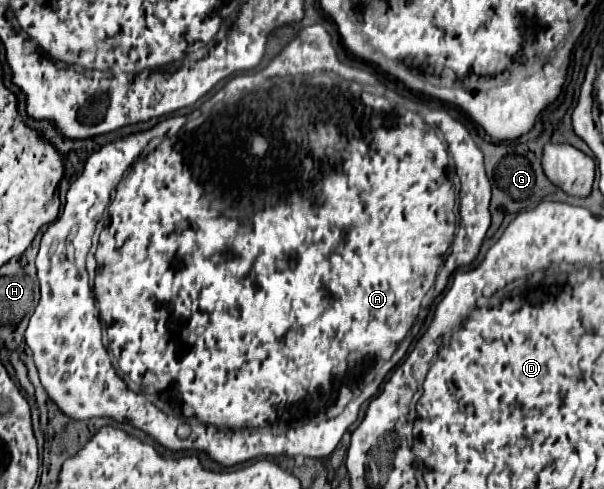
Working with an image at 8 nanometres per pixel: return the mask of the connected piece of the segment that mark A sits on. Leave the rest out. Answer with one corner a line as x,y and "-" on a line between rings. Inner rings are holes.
314,24
314,26
306,26
306,28
300,28
300,30
298,30
298,32
296,32
296,36
294,36
294,38
292,38
292,42
290,42
290,44
286,44
286,46
284,46
284,48
282,48
282,50
280,50
280,54
278,54
278,56
276,56
276,58
272,58
272,60
270,60
270,62
268,62
268,66
266,66
266,68
262,68
262,70
258,70
258,72
254,72
254,74
244,74
244,76
234,76
234,78
232,78
232,80
230,80
230,82
228,82
228,84
226,84
226,86
224,86
224,88
222,88
222,90
220,90
220,92
216,92
216,94
214,94
214,96
212,96
212,98
210,98
210,100
208,100
208,102
204,102
204,104
202,104
202,106
200,106
200,108
198,108
198,110
194,110
194,112
192,112
192,114
188,114
188,116
183,116
183,115
177,115
177,116
171,116
171,117
170,117
170,118
167,118
167,119
166,119
166,120
163,120
163,121
161,121
161,122
160,122
160,123
159,123
159,124
157,124
157,125
156,125
156,126
154,126
154,127
153,127
153,128
150,128
150,130
144,130
144,131
141,131
141,132
132,132
132,134
128,134
128,136
124,136
124,138
120,138
120,140
116,140
116,142
110,142
110,144
106,144
106,146
102,146
102,148
100,148
100,150
98,150
98,152
94,152
94,154
92,154
92,156
90,156
90,158
88,158
88,162
86,162
86,166
84,166
84,172
82,172
82,174
80,174
80,178
78,178
78,180
76,180
76,182
74,182
74,184
72,184
72,186
70,186
70,188
68,188
68,194
66,194
66,204
64,204
64,210
62,210
62,212
60,212
60,214
58,214
58,218
56,218
56,220
54,220
54,224
50,224
50,226
48,226
48,228
46,228
46,232
44,232
44,236
42,236
42,242
40,242
40,252
38,252
38,256
36,256
36,270
38,270
38,280
40,280
40,302
38,302
38,306
36,306
36,310
34,310
34,314
32,314
32,318
30,318
30,324
28,324
28,330
26,330
26,344
28,344
28,346
30,346
30,350
32,350
32,352
34,352
34,362
36,362
36,368
38,368
38,372
40,372
40,382
42,382
42,386
44,386
44,390
46,390
46,392
48,392
48,396
50,396
50,400
54,400
54,404
56,404
56,406
58,406
58,410
62,410
62,414
66,414
66,416
70,416
70,418
74,418
74,420
90,420
90,418
114,418
114,420
116,420
116,422
128,422
128,424
130,424
130,426
134,426
134,428
138,428
138,430
142,430
142,432
146,432
146,434
148,434
148,436
150,436
150,438
154,438
154,440
156,440
156,442
158,442
158,444
160,444
160,446
164,446
164,448
166,448
166,450
170,450
170,452
180,452
180,450
198,450
198,452
204,452
204,454
206,454
206,456
208,456
208,458
210,458
210,460
214,460
214,462
218,462
218,464
220,464
220,466
236,466
236,464
242,464
242,462
246,462
246,460
252,460
252,458
256,458
256,456
288,456
288,458
294,458
294,456
306,456
306,458
326,458
326,456
330,456
330,454
332,454
332,450
334,450
334,448
336,448
336,444
338,444
338,440
340,440
340,438
342,438
342,434
344,434
344,432
346,432
346,430
348,430
348,426
350,426
350,424
354,424
354,422
356,422
356,418
358,418
358,410
360,410
360,406
362,406
362,404
364,404
364,400
368,400
368,398
372,398
372,396
374,396
374,394
376,394
376,392
378,392
378,388
380,388
380,384
382,384
382,380
384,380
384,376
386,376
386,374
388,374
388,372
390,372
390,370
392,370
392,368
394,368
394,366
396,366
396,364
398,364
398,362
400,362
400,360
402,360
402,356
404,356
404,354
406,354
406,350
408,350
408,346
410,346
410,344
412,344
412,342
402,342
402,338
404,338
404,336
406,336
406,334
408,334
408,332
410,332
410,326
412,326
412,324
414,324
414,318
416,318
416,316
418,316
418,310
420,310
420,304
422,304
422,298
424,298
424,296
434,296
434,299
436,299
436,298
437,298
437,297
438,297
438,296
439,296
439,295
441,295
441,294
442,294
442,293
443,293
443,292
442,292
442,291
444,291
444,290
445,290
445,288
446,288
446,284
448,284
448,278
450,278
450,274
452,274
452,272
454,272
454,270
456,270
456,268
460,268
460,266
468,266
468,264
470,264
470,262
474,262
474,258
476,258
476,256
478,256
478,252
480,252
480,246
482,246
482,242
484,242
484,238
486,238
486,232
488,232
488,228
490,228
490,210
488,210
488,206
490,206
490,182
488,182
488,178
486,178
486,172
484,172
484,156
482,156
482,152
480,152
480,150
478,150
478,146
476,146
476,143
475,143
475,141
474,141
474,139
473,139
473,136
472,136
472,134
471,134
471,133
470,133
470,131
469,131
469,130
468,130
468,128
467,128
467,127
466,127
466,126
465,126
465,125
464,125
464,124
463,124
463,123
462,123
462,122
461,122
461,121
459,121
459,120
457,120
457,119
454,119
454,118
452,118
452,116
451,116
451,115
450,115
450,113
449,113
449,112
448,112
448,110
446,110
446,109
445,109
445,108
440,108
440,107
431,107
431,106
430,106
430,105
428,105
428,104
427,104
427,103
423,103
423,104
422,104
422,103
421,103
421,102
419,102
419,103
418,103
418,102
416,102
416,101
414,101
414,100
411,100
411,99
409,99
409,98
406,98
406,97
404,97
404,96
402,96
402,95
400,95
400,94
399,94
399,93
398,93
398,92
397,92
397,91
396,91
396,90
394,90
394,89
390,89
390,88
389,88
389,87
387,87
387,86
386,86
386,85
385,85
385,84
384,84
384,82
383,82
383,81
382,81
382,80
381,80
381,79
380,79
380,77
379,77
379,76
377,76
377,75
376,75
376,74
374,74
374,73
373,73
373,72
372,72
372,71
369,71
369,70
366,70
366,69
362,69
362,68
360,68
360,67
358,67
358,66
346,66
346,62
340,62
340,60
338,60
338,56
336,56
336,52
334,52
334,48
332,48
332,44
330,44
330,36
328,36
328,32
326,32
326,30
324,30
324,26
320,26
320,24
-
156,136
159,136
159,138
164,138
164,137
166,137
166,138
164,138
164,140
162,140
162,142
160,142
160,144
158,144
158,146
156,146
156,148
154,148
154,150
152,150
152,152
146,152
146,154
142,154
142,153
143,153
143,151
144,151
144,149
145,149
145,148
146,148
146,144
148,144
148,143
149,143
149,141
151,141
151,140
152,140
152,139
154,139
154,138
155,138
155,137
156,137
-
334,142
338,142
338,146
340,146
340,148
344,148
344,150
338,150
338,154
342,154
342,158
338,158
338,166
334,166
334,170
330,170
330,166
326,166
326,150
328,150
328,146
330,146
330,152
334,152
-
114,188
116,188
116,196
114,196
114,200
112,200
112,202
110,202
110,206
108,206
108,224
106,224
106,226
104,226
104,230
102,230
102,234
100,234
100,244
98,244
98,250
96,250
96,262
98,262
98,268
96,268
96,280
94,280
94,294
96,294
96,300
98,300
98,310
100,310
100,318
99,318
99,312
98,312
98,310
97,310
97,308
96,308
96,307
95,307
95,304
94,304
94,294
90,294
90,290
92,290
92,288
90,288
90,284
88,284
88,274
86,274
86,266
84,266
84,264
86,264
86,254
88,254
88,250
90,250
90,240
92,240
92,234
94,234
94,232
95,232
95,228
96,228
96,224
98,224
98,220
100,220
100,219
101,219
101,218
102,218
102,212
104,212
104,208
106,208
106,204
108,204
108,200
110,200
110,192
112,192
112,190
114,190
-
270,188
282,188
282,194
278,194
278,198
274,198
274,200
262,200
262,196
264,196
264,194
266,194
266,192
268,192
268,190
270,190
-
100,320
102,320
102,322
104,322
104,324
106,324
106,334
108,334
108,350
106,350
106,348
105,348
105,346
104,346
104,344
102,344
102,332
103,332
103,324
102,324
102,322
101,322
101,321
100,321
-
180,424
188,424
188,426
190,426
190,436
188,436
188,438
180,438
180,436
178,436
178,434
176,434
176,430
178,430
178,426
180,426
-
310,434
314,434
314,436
316,436
316,434
326,434
326,446
310,446

